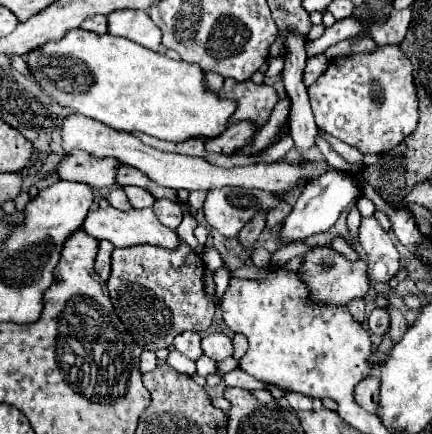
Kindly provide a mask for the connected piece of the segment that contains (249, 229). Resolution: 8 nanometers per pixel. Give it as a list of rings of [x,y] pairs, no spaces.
[[[256,213],[256,217],[254,217],[252,221],[248,221],[248,225],[244,225],[242,233],[238,235],[240,243],[242,243],[244,247],[250,247],[250,245],[258,239],[258,235],[262,233],[264,225],[266,225],[266,213]]]

